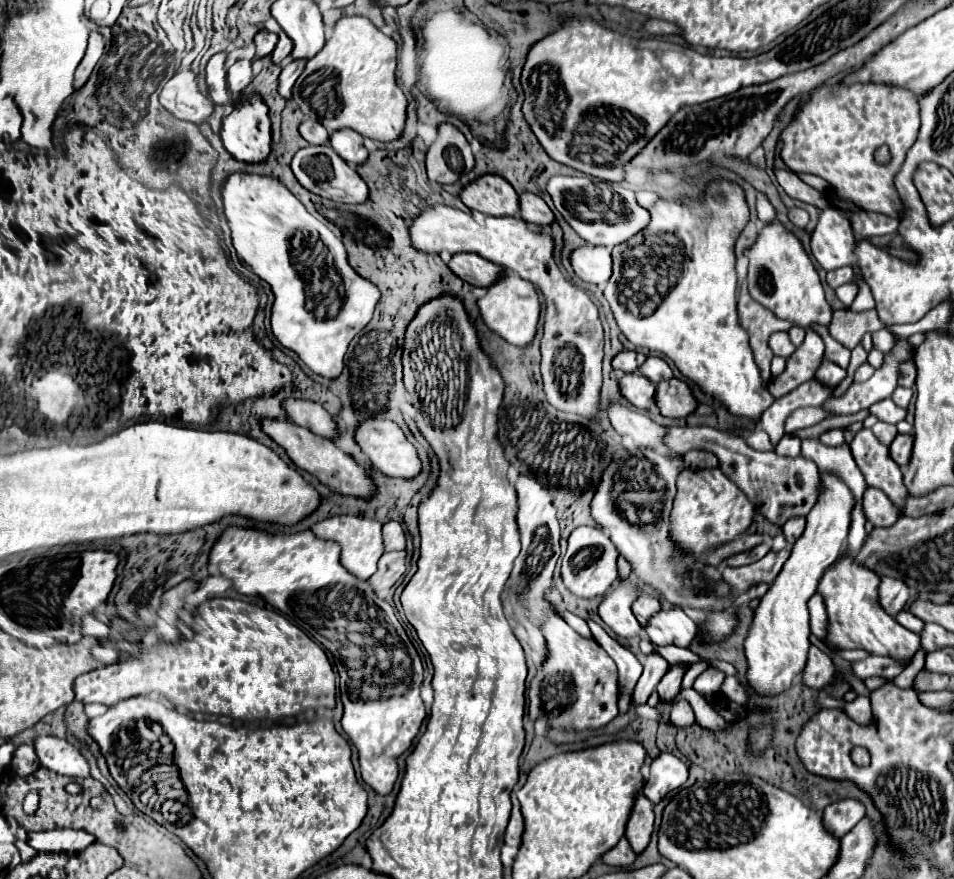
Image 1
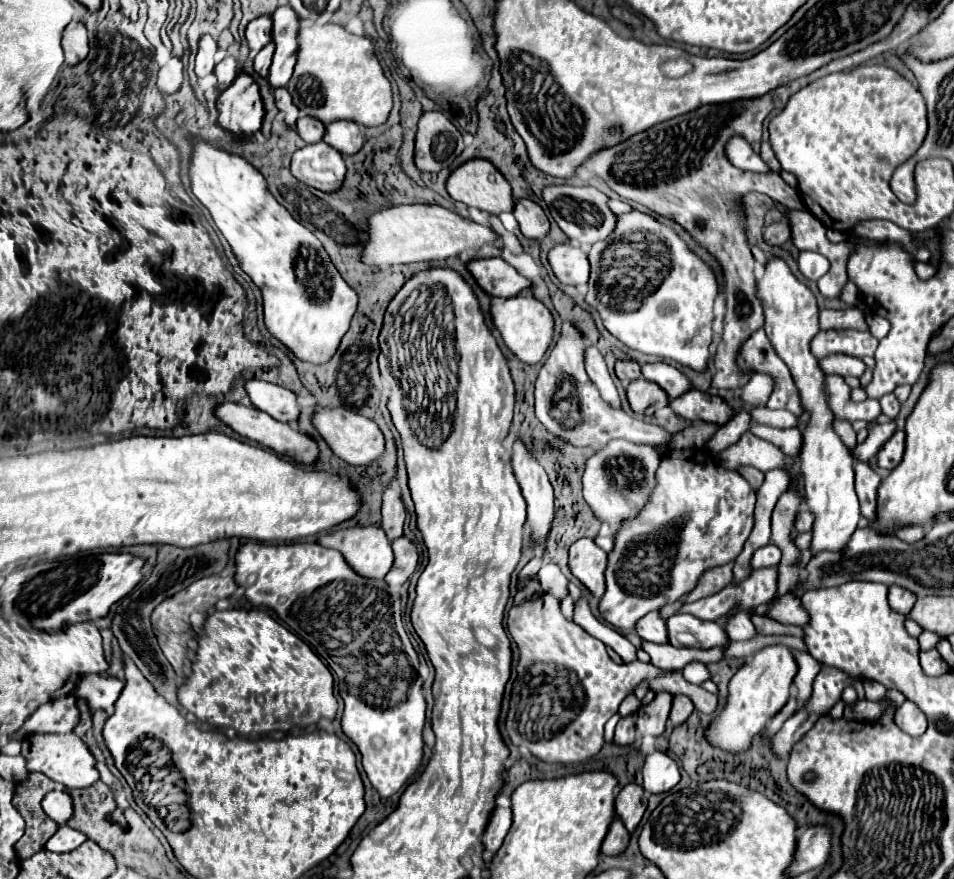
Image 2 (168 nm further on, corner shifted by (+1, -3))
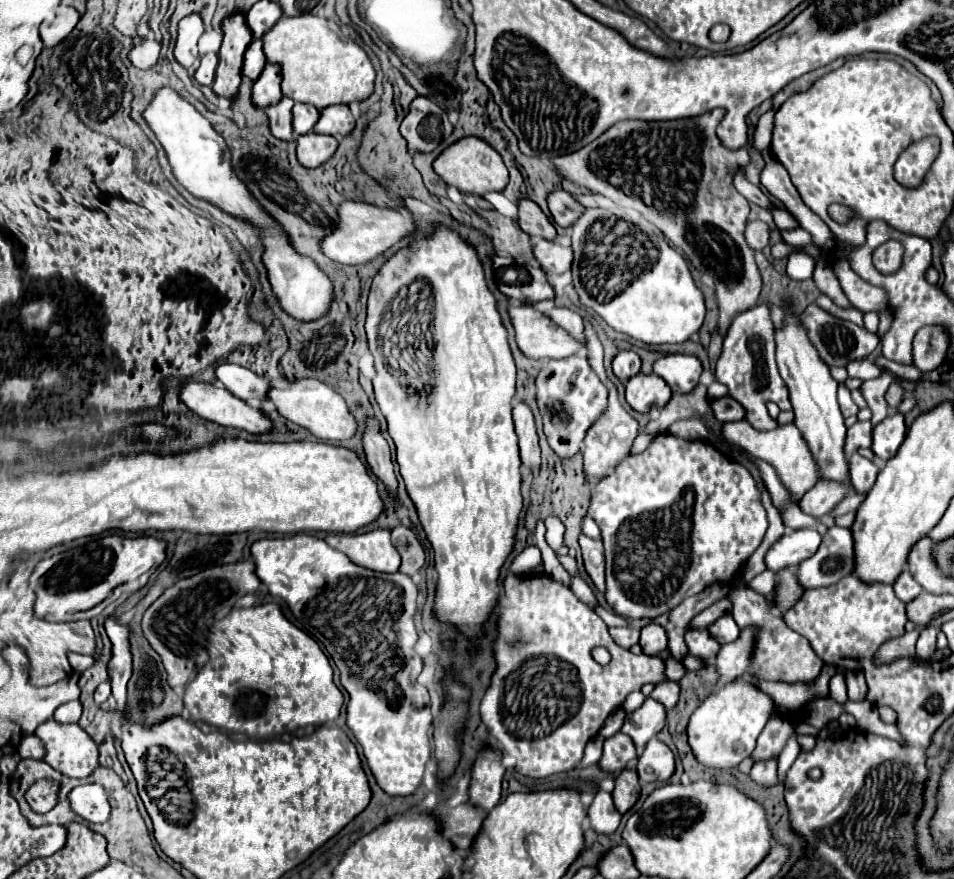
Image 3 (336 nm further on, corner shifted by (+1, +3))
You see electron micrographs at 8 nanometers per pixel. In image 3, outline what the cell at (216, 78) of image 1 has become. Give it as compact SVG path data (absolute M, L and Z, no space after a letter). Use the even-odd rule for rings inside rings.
M188 15L180 21L178 41L174 47L174 57L182 67L192 67L198 59L198 39L204 35L204 21L200 15Z

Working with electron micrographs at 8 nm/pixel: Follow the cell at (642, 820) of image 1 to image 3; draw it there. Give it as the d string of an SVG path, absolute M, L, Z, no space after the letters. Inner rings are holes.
M624 769L618 777L616 777L616 787L612 791L614 797L614 805L618 809L618 813L626 813L628 809L634 807L634 803L640 797L640 781L638 781L638 773L636 771L628 771Z

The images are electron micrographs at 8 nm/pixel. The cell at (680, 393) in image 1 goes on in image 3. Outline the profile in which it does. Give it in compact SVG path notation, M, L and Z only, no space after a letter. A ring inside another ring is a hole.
M720 397L720 399L710 399L710 407L714 411L714 417L722 423L728 421L740 421L744 419L744 409L738 401L734 401L732 397Z

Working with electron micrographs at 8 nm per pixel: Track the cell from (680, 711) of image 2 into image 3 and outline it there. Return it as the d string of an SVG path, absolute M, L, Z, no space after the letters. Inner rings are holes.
M666 681L664 685L656 685L656 689L652 691L650 697L660 701L670 711L676 707L676 703L680 699L680 685L676 681Z

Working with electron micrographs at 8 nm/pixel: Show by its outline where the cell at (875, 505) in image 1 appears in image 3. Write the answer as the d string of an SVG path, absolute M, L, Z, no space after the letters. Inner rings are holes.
M854 453L850 457L850 481L858 495L866 495L872 489L876 477L878 477L878 471L880 469L874 461L868 461L868 459L860 457L858 453Z

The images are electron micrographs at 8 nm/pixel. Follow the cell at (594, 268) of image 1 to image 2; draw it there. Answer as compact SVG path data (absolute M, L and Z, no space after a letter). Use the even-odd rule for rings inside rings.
M569 239L568 243L556 245L548 251L548 263L558 277L560 283L564 285L586 285L588 283L588 257L586 254L590 247L583 246L577 241Z

